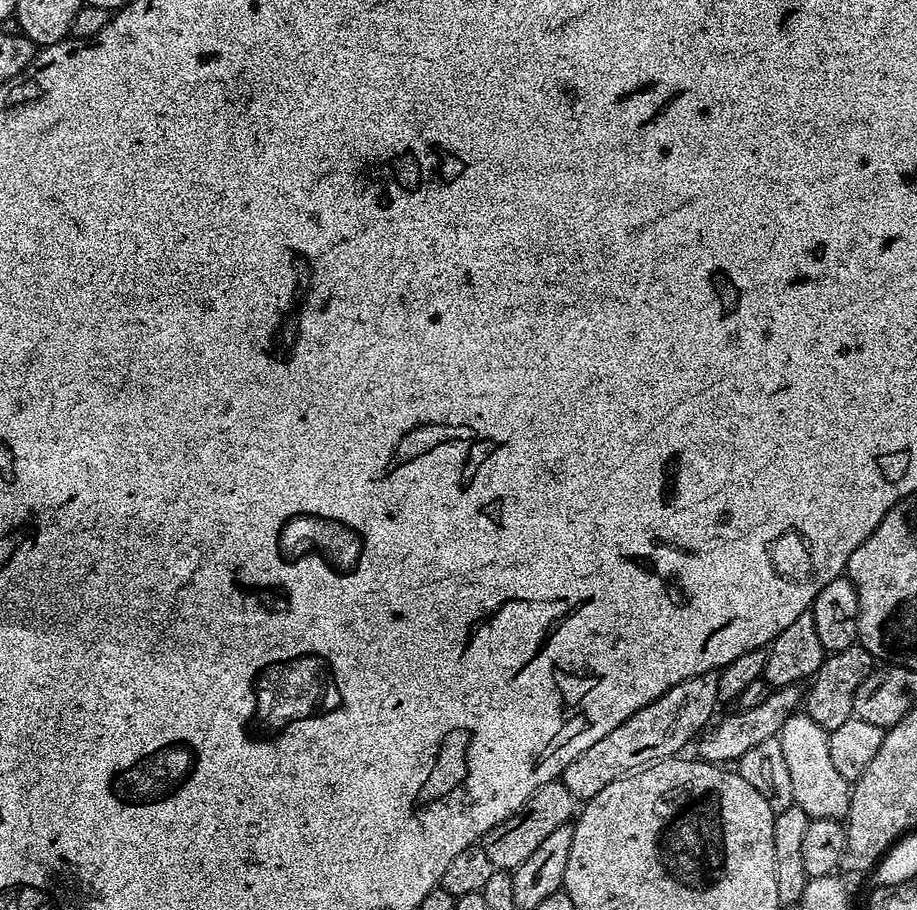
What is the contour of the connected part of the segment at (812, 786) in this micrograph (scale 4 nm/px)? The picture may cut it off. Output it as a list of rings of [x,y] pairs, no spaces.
[[[794,714],[782,726],[778,746],[782,750],[782,758],[786,758],[793,805],[813,820],[843,821],[852,801],[850,781],[838,774],[838,769],[830,759],[830,742],[824,728],[807,714]]]

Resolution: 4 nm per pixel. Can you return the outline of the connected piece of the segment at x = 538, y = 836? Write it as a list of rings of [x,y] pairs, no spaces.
[[[563,779],[551,780],[546,786],[539,788],[513,816],[506,818],[483,836],[482,847],[490,857],[493,869],[514,870],[522,866],[522,862],[526,862],[526,858],[530,858],[530,854],[534,854],[534,850],[542,846],[549,834],[554,834],[558,826],[573,819],[577,808],[578,802],[572,797],[570,790],[566,790]]]

